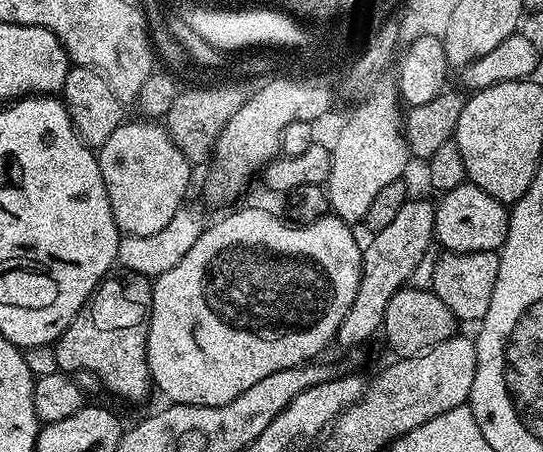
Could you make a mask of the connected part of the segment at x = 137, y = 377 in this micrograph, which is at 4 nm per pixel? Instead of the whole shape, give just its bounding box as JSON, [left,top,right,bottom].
[53,272,152,402]

